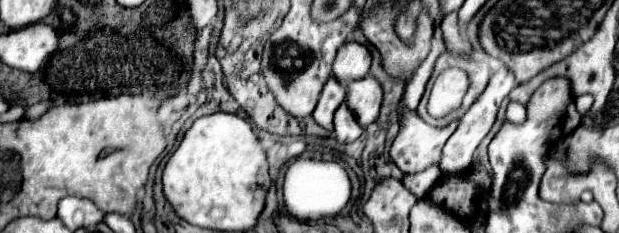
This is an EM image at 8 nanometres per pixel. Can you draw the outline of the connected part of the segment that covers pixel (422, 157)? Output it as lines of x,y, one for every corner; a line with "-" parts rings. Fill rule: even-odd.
405,109
397,139
391,145
391,159
405,173
421,173
431,165
439,165
441,147
455,131
457,123
447,127
431,127
417,113

